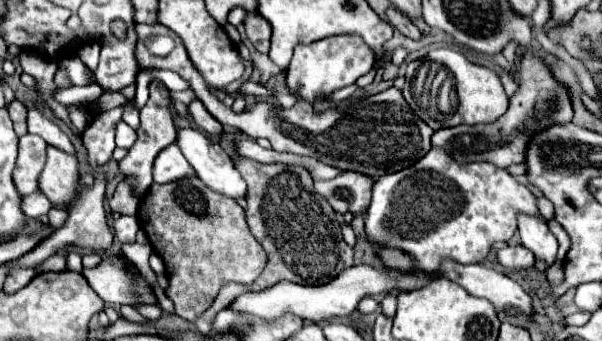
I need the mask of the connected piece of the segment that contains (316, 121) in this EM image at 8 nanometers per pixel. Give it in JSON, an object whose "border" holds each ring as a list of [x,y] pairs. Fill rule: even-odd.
{"border":[[[138,23],[136,33],[138,33],[136,59],[140,69],[170,69],[180,73],[186,81],[190,81],[190,87],[194,89],[196,97],[204,103],[204,107],[212,113],[212,117],[216,117],[222,125],[232,125],[254,139],[266,137],[276,151],[290,151],[296,155],[316,157],[322,163],[338,167],[342,171],[360,171],[370,177],[382,177],[388,173],[402,171],[414,165],[418,159],[422,159],[430,151],[430,135],[434,133],[434,129],[430,129],[410,109],[410,105],[406,105],[402,91],[396,87],[390,87],[378,95],[354,101],[346,113],[340,113],[336,109],[316,113],[312,105],[306,101],[300,101],[290,109],[278,109],[268,103],[256,103],[248,111],[234,113],[230,107],[218,101],[214,93],[210,93],[204,79],[198,75],[192,61],[188,59],[182,39],[174,31],[166,29],[164,25]],[[160,35],[166,35],[174,41],[174,49],[166,57],[158,57],[148,49],[148,41]]]}

